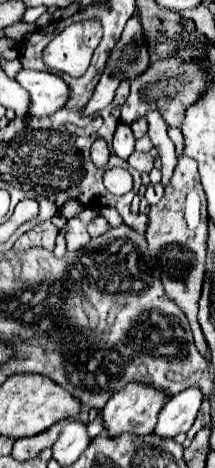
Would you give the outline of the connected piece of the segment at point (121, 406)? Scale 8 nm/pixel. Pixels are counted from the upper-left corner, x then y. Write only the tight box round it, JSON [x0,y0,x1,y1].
[104,384,168,438]

